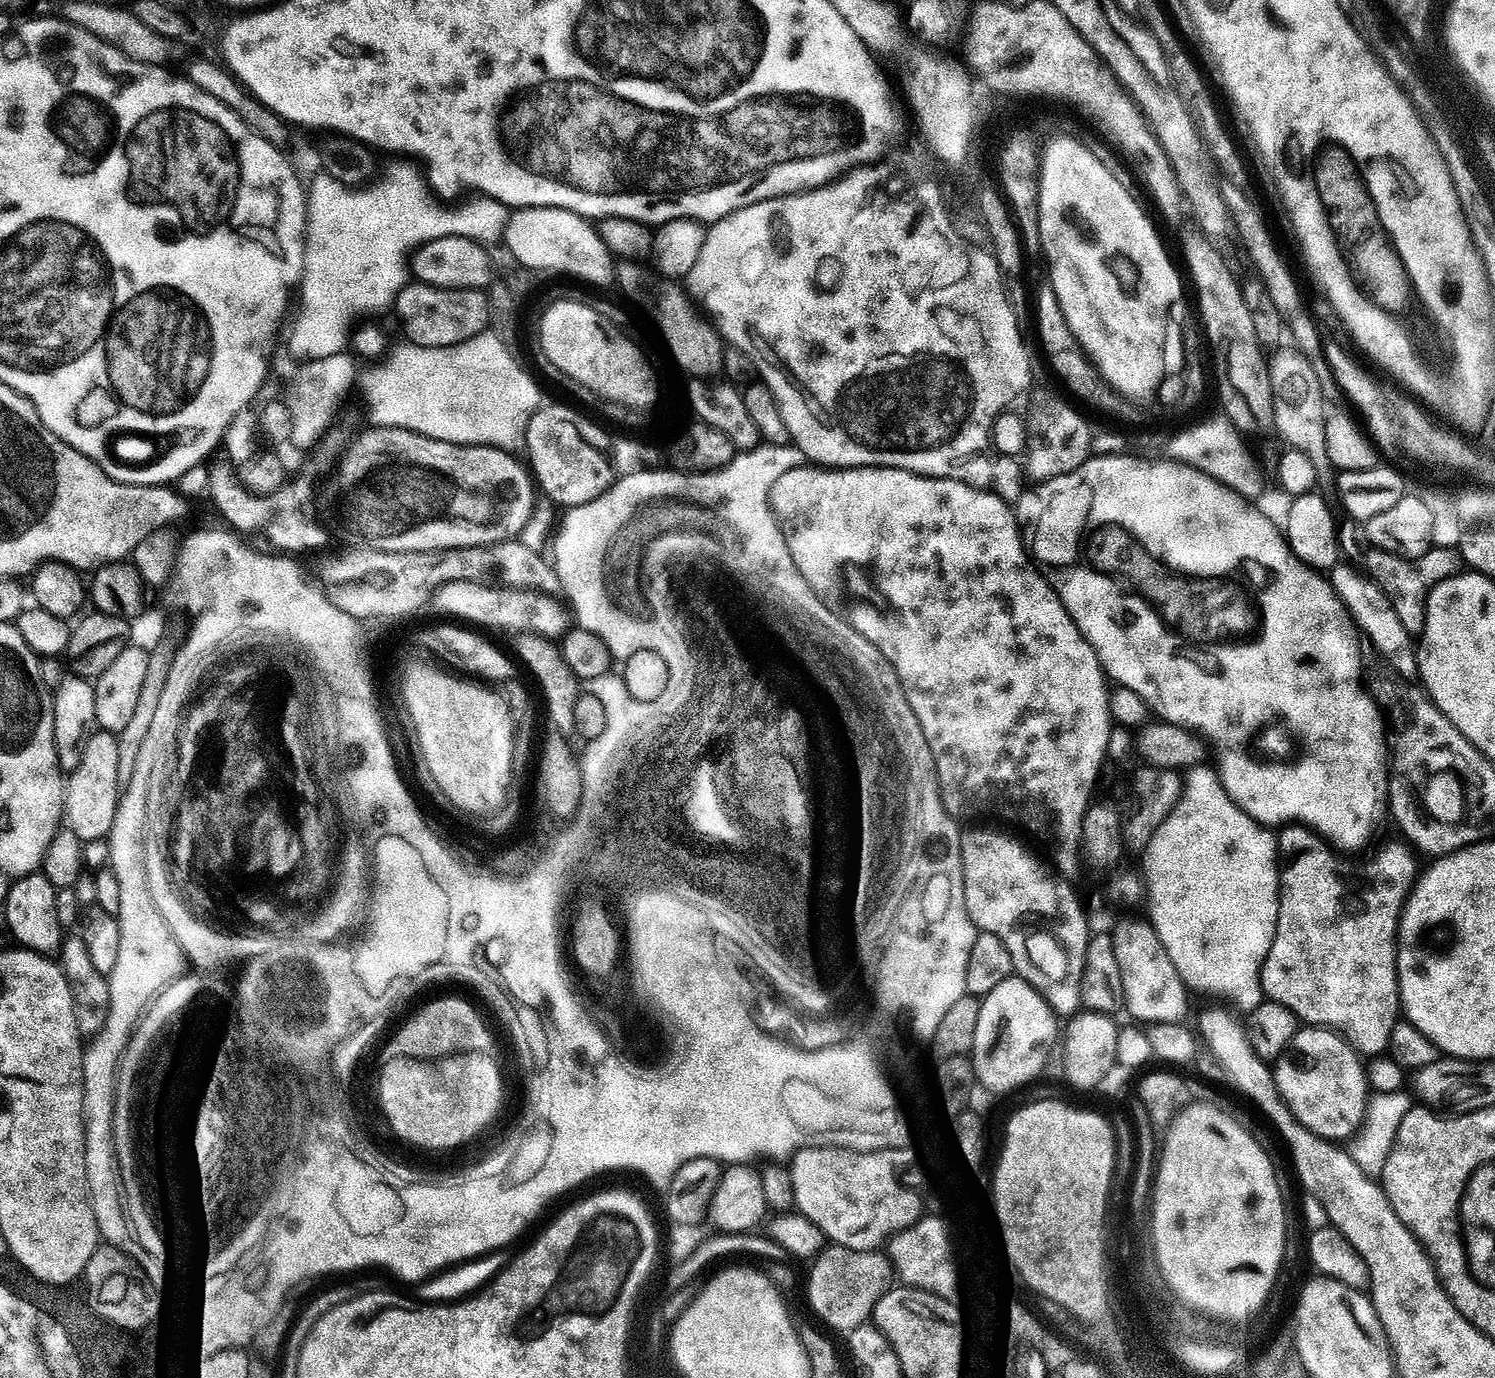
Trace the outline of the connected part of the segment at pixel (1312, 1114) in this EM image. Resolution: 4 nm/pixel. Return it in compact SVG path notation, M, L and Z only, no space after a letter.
M1319 1026L1297 1027L1295 1038L1274 1067L1276 1089L1281 1098L1295 1114L1296 1121L1314 1135L1344 1142L1363 1124L1370 1095L1366 1064L1341 1033Z

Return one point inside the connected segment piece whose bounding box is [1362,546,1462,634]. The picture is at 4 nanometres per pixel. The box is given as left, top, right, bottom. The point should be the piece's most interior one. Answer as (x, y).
(1406, 580)

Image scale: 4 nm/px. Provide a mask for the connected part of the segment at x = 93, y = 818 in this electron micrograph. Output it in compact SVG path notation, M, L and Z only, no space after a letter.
M92 730L87 733L76 764L62 784L62 824L82 842L103 840L108 835L117 797L122 791L118 780L119 742L117 733Z

